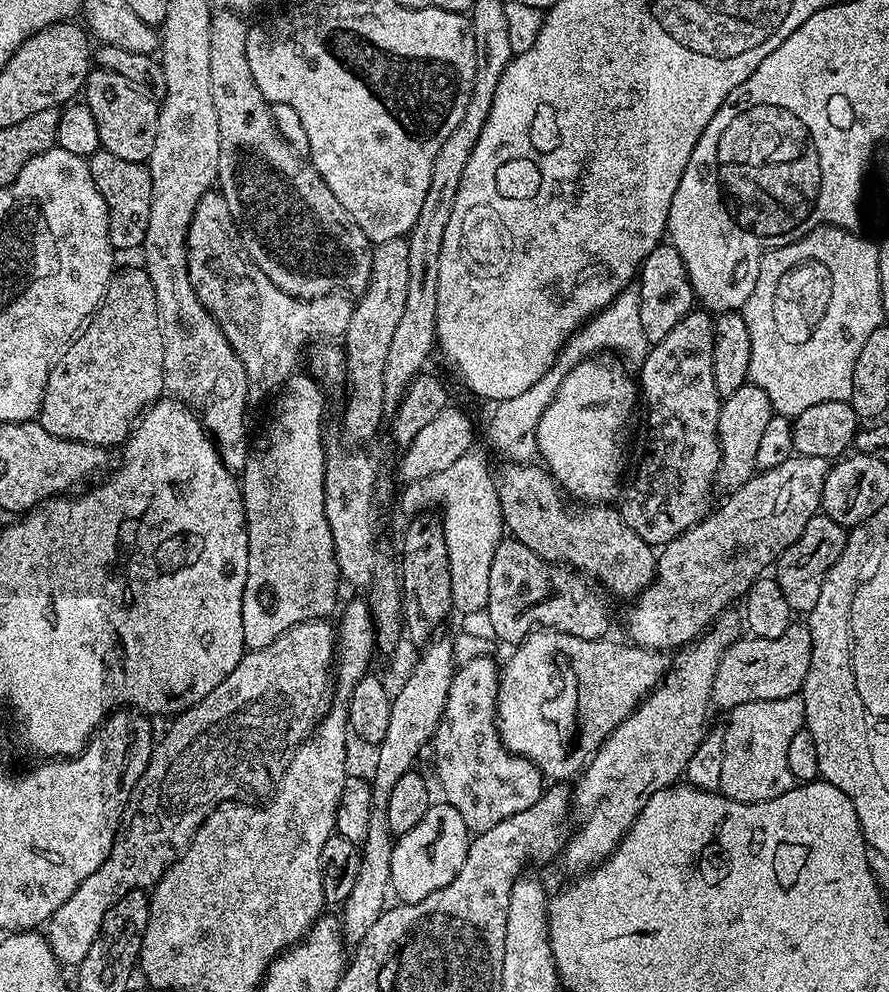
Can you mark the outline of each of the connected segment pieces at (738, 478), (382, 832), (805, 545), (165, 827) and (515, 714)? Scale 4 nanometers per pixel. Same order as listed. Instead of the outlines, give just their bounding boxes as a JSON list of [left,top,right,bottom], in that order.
[[714,382,773,494],[338,798,394,946],[774,514,848,614],[46,619,336,966],[496,628,674,782]]

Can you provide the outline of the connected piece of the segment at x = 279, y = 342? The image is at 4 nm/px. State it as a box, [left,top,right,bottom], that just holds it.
[188,191,353,385]

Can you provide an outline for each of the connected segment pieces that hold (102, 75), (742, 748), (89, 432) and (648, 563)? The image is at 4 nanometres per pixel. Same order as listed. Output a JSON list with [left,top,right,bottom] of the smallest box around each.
[[82,66,160,164],[719,694,804,802],[38,267,165,450],[494,462,658,598]]

